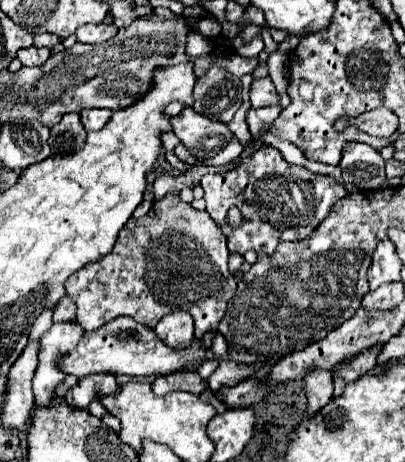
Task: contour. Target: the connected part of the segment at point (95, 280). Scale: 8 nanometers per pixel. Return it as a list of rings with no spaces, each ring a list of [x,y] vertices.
[[[171,192],[153,202],[153,208],[143,218],[131,218],[119,232],[115,248],[97,260],[97,264],[85,264],[79,272],[71,274],[65,288],[67,296],[71,296],[77,304],[77,322],[83,326],[83,330],[101,328],[107,320],[121,314],[135,318],[139,324],[155,328],[165,314],[181,310],[191,314],[195,322],[195,336],[203,338],[207,332],[217,330],[227,312],[227,304],[235,294],[237,280],[229,272],[229,250],[219,226],[207,212],[197,212],[189,204],[181,202],[179,192]]]

